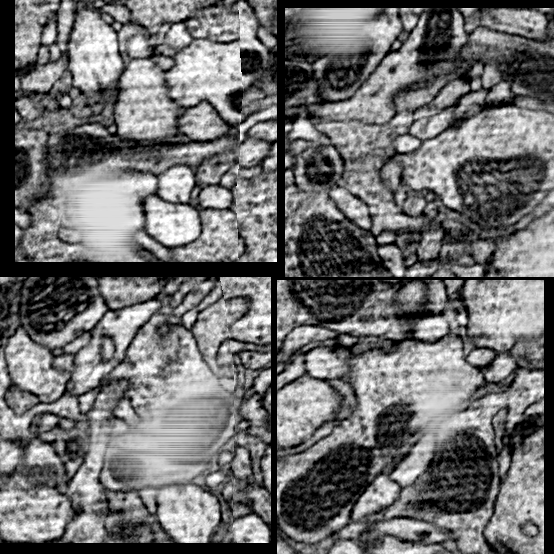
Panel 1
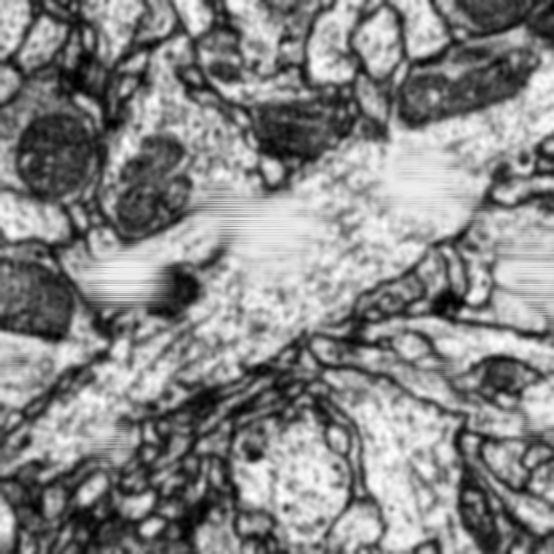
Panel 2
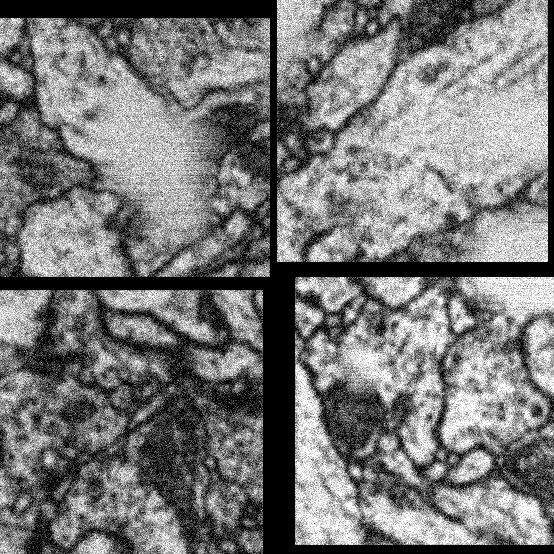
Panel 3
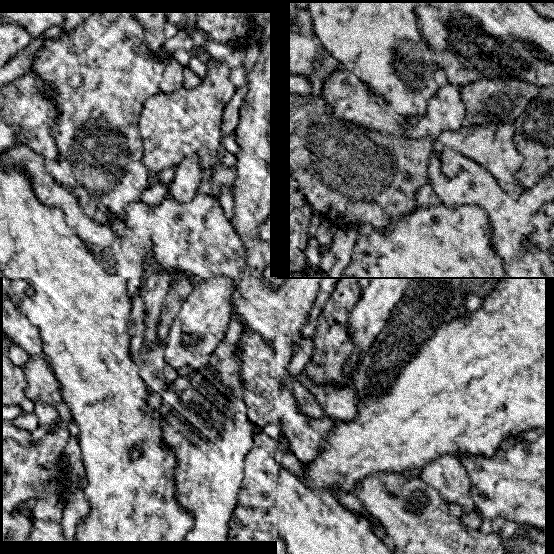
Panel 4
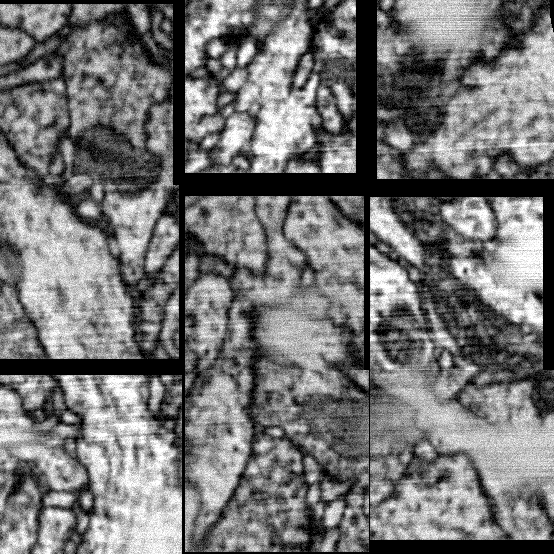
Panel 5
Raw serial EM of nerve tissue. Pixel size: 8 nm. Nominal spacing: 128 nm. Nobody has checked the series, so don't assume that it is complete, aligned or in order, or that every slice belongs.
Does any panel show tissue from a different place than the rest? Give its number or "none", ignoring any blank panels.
1

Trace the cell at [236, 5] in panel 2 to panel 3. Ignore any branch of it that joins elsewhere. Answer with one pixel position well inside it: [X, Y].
[317, 48]

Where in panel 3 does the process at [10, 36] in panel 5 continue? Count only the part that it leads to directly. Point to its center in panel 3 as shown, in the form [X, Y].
[306, 315]

